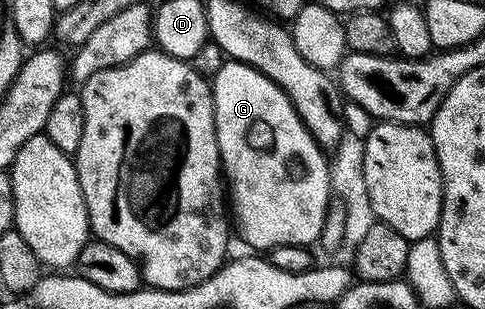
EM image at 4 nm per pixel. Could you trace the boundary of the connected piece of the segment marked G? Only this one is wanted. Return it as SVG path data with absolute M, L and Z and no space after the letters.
M225 62L212 77L211 87L217 145L236 231L237 228L241 231L242 238L253 250L309 246L312 240L320 241L325 215L331 208L331 164L328 159L325 161L326 153L309 133L287 93L263 73L238 62Z

